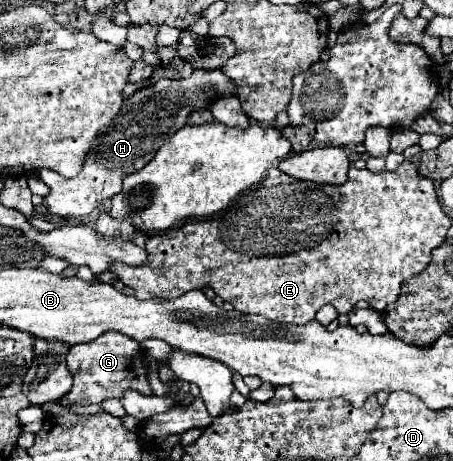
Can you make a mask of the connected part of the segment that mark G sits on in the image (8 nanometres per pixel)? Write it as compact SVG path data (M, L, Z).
M104 333L88 345L72 345L66 357L68 369L72 371L72 389L58 402L63 406L97 404L112 397L122 399L128 389L134 389L142 395L154 395L141 355L140 343L124 337L122 333Z

